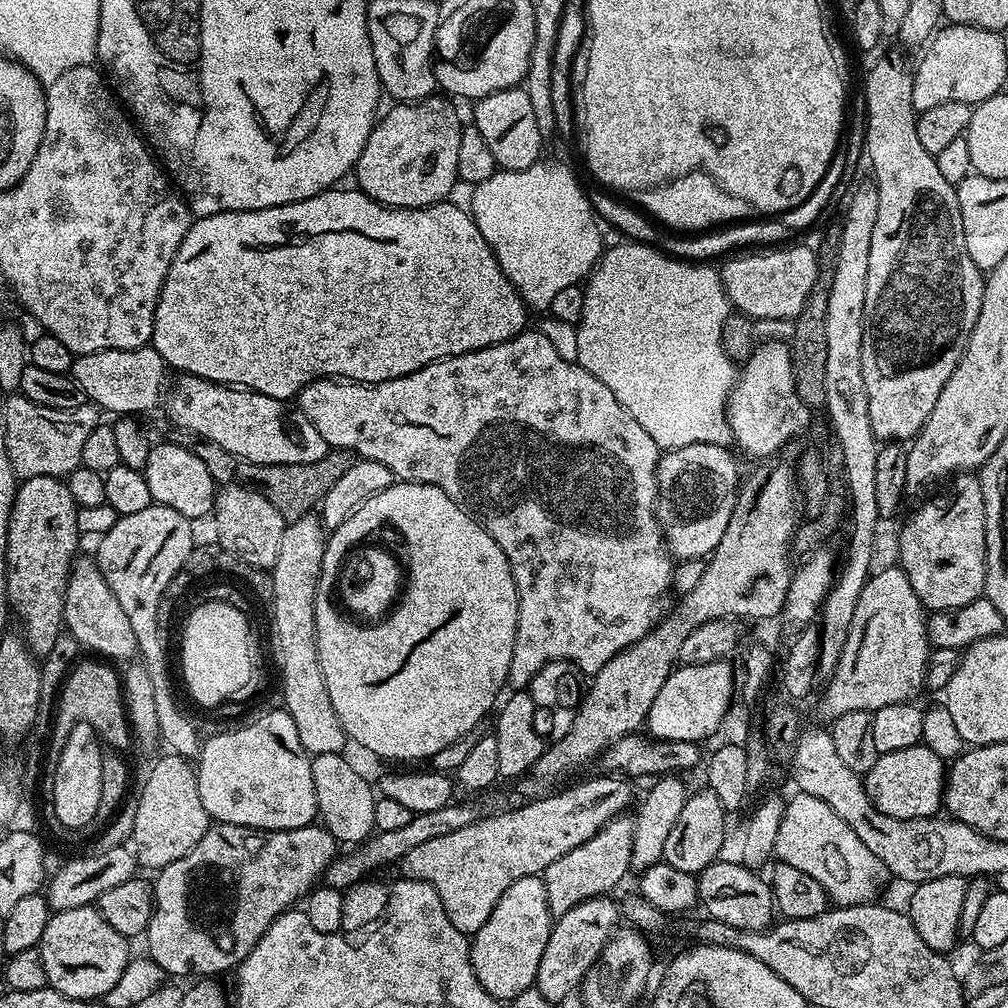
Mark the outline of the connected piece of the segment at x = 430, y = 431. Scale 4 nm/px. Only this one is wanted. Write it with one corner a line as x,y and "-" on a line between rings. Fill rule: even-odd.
525,330
519,332
514,338
510,338
506,342
491,344
482,350
474,350
466,354
447,356
445,360
439,360
433,364
422,366
422,370
414,370
402,378
383,380
377,384
345,382
340,378
315,380
301,390
298,403
300,403
298,404
298,410
310,422
310,426
314,426
314,430
318,430
318,434
322,434
322,438
328,443
329,449
345,448
346,450
355,452
361,460
382,462
382,466
386,466
397,481
411,482
413,484
429,484
435,488
440,488
458,507
465,508
468,513
483,526
486,534
490,534
490,538
494,538
494,542
498,542
498,546
502,546
502,554
506,554
506,562
510,562
510,574
516,583
516,593
518,594
518,626
516,627
514,654
510,658
510,670
508,671
508,684
511,685
513,689
527,689
531,680
535,678
536,672
542,670
544,666
554,660
564,660
566,663
574,665
581,673
595,674
598,670
602,670
602,666
606,666
606,662
610,662
610,658
614,658
614,654
626,650
634,642
641,640
649,630
656,627
656,625
664,619
666,613
669,611
670,603
668,604
668,594
670,595
673,591
674,560
670,555
669,549
666,547
666,536
662,531
661,521
660,524
656,521
656,508
658,512
656,468
660,464
662,449
654,442
654,438
650,438
650,434
646,434
646,430
642,430
642,426
638,426
638,422
632,417
630,410
626,410
626,406
622,406
622,402
618,402
618,399
611,393
610,386
606,386
600,382
598,378
594,377
593,374
586,371
582,365
578,364
575,359
569,358
569,360
567,360
567,358
556,349
555,342
552,341
546,333

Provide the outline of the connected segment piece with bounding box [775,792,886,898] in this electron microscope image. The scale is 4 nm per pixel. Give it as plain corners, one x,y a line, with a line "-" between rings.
800,792
785,803
782,826
778,826
775,855
779,863
795,866
802,874
818,878
818,882
828,891
829,897
856,896
852,898
872,898
886,880
884,863
866,848
865,843
856,839
854,830
826,806
824,800

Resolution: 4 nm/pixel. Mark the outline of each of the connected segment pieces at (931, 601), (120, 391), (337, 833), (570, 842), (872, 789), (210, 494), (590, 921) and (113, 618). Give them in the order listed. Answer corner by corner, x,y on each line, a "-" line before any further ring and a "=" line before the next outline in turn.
957,474
940,490
905,522
898,560
910,578
910,586
914,586
914,594
932,612
954,610
981,599
986,578
984,499
979,475
=
145,346
136,350
111,348
76,356
72,361
70,375
78,382
78,386
82,386
85,397
97,409
111,414
141,414
154,411
156,403
159,400
161,403
166,392
164,372
166,365
162,357
151,346
=
318,754
312,757
316,810
323,827
344,846
360,846
374,832
374,806
378,796
368,780
347,760
347,755
=
600,778
604,780
584,780
565,792
553,791
547,796
521,803
521,808
497,812
495,816
485,816
470,826
462,826
462,830
454,830
454,834
442,834
442,838
434,838
431,842
422,842
422,846
414,846
410,854
402,861
408,867
407,879
425,880
436,888
438,898
442,898
442,906
446,910
446,918
454,922
454,930
469,938
482,930
486,918
498,906
498,898
514,886
518,878
540,876
562,854
570,854
574,846
582,846
594,834
598,834
610,821
625,811
624,808
632,800
633,785
624,778
=
921,742
906,750
882,752
863,781
868,797
874,806
878,806
878,810
882,810
882,814
903,820
935,816
941,811
944,798
946,760
=
171,442
153,443
150,458
146,458
144,467
146,486
150,486
150,494
155,503
170,506
178,510
186,519
199,522
204,515
213,511
216,503
218,485
210,478
210,470
188,448
=
611,895
595,896
574,906
574,910
555,917
550,938
546,942
546,950
542,950
542,962
538,962
534,985
542,994
542,998
546,998
552,1005
560,1006
571,992
573,995
579,989
590,966
598,962
602,950
608,945
608,939
617,931
619,924
616,923
621,923
622,917
619,903
612,899
=
80,556
73,561
64,595
63,616
65,629
75,637
82,648
84,646
94,650
96,652
93,653
113,661
128,658
137,653
136,639
131,634
112,636
112,626
116,630
123,629
123,609
118,603
118,598
114,597
114,592
110,590
95,559
91,557

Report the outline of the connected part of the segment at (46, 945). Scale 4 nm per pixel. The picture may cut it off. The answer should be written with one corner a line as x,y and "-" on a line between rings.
99,907
53,911
38,945
42,964
46,966
48,987
71,1000
96,1002
99,996
100,999
107,997
128,965
128,944
129,937
118,934
118,930
102,918

